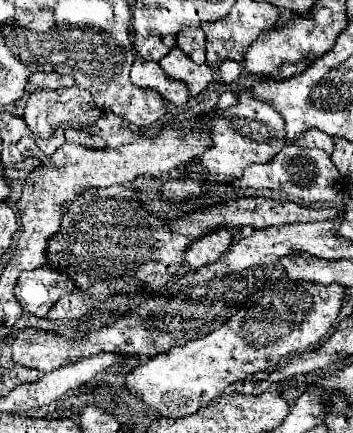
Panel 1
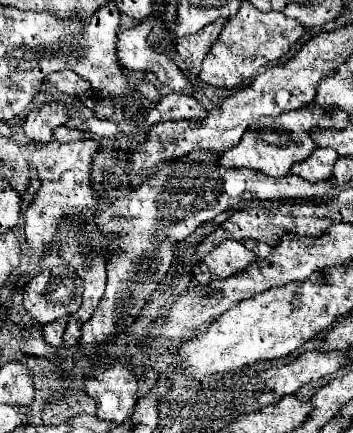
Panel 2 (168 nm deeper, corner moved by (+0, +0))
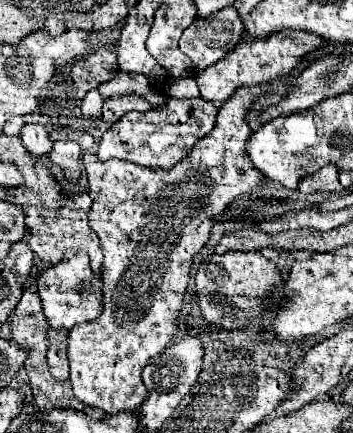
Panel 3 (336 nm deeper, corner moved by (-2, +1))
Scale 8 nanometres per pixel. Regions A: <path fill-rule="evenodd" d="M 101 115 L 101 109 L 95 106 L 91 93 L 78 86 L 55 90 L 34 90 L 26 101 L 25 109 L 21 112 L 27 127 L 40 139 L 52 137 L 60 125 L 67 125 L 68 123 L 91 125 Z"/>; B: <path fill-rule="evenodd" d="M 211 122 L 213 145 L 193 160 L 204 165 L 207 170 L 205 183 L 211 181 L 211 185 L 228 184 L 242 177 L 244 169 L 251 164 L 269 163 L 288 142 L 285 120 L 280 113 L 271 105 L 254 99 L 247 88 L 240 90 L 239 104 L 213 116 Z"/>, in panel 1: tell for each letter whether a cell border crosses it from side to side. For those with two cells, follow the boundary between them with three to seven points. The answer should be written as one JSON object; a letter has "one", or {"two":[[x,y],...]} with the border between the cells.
{"A":"one","B":"one"}

